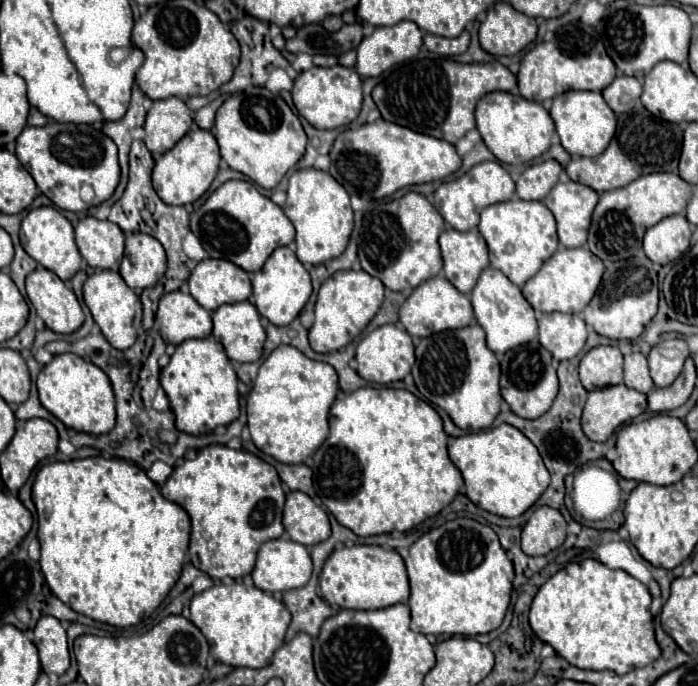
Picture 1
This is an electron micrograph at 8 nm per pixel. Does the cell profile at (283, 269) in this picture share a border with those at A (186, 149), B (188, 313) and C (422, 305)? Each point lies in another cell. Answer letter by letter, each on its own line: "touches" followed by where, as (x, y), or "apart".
A: apart
B: apart
C: apart

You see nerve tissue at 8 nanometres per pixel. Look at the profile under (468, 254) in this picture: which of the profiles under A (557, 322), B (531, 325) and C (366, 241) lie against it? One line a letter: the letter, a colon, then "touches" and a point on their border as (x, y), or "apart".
A: apart
B: touches (477, 279)
C: touches (440, 250)

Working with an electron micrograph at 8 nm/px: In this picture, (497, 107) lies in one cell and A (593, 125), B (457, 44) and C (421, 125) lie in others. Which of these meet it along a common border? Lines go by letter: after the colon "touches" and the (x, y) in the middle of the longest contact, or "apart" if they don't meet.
A: touches (552, 119)
B: apart
C: touches (496, 91)

